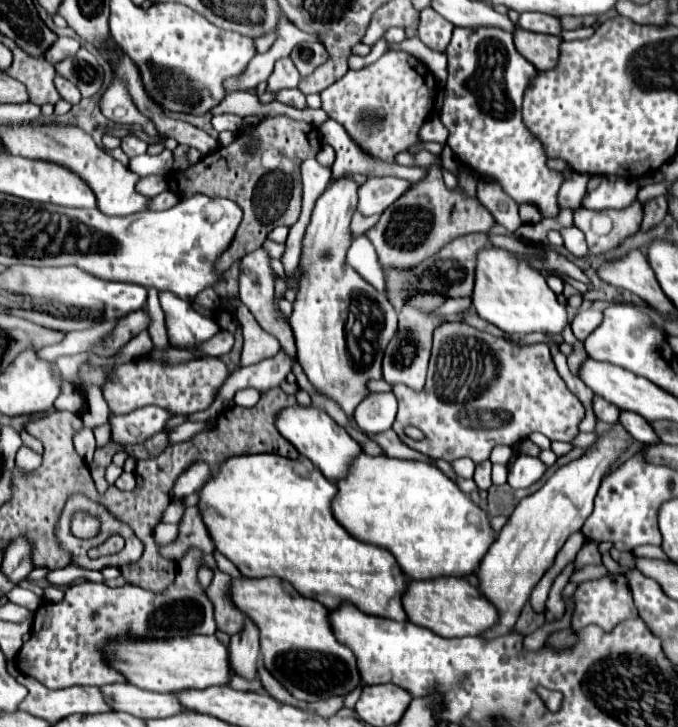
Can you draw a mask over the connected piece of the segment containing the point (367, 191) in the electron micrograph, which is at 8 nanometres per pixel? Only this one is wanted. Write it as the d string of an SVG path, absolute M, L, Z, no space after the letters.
M375 177L369 179L359 187L359 201L357 201L357 213L363 217L369 217L373 213L383 213L387 205L391 205L401 193L405 193L405 185L409 181L399 177Z

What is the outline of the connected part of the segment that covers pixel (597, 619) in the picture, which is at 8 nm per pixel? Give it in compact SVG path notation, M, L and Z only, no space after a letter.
M611 575L611 577L605 577L605 579L585 581L577 587L573 599L575 599L575 611L573 611L573 617L571 617L571 627L573 629L581 629L589 623L595 623L595 625L603 627L605 631L609 631L609 629L613 629L613 625L637 615L637 609L633 605L633 597L631 597L631 589L629 589L627 581L621 575Z

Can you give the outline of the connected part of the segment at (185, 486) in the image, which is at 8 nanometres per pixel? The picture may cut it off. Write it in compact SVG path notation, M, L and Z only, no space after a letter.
M197 463L193 467L189 467L189 471L185 471L179 479L177 479L177 485L173 487L173 497L175 499L181 499L181 497L187 497L195 491L199 491L205 481L209 481L209 477L213 477L213 469L209 469L209 465L205 463Z

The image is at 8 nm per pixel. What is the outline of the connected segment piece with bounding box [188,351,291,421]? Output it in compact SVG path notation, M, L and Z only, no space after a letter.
M283 351L271 359L263 359L255 365L243 367L227 377L217 399L208 409L189 415L188 421L205 421L217 417L222 413L225 403L231 400L235 391L239 389L257 389L259 393L267 393L279 387L285 381L285 375L289 371L291 371L291 361Z

